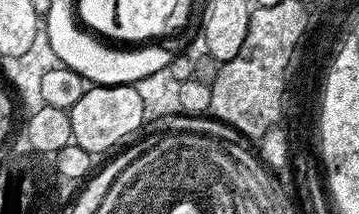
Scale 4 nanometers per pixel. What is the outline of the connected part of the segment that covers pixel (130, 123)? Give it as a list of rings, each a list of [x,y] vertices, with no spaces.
[[[126,83],[88,86],[81,101],[77,101],[77,105],[71,107],[69,114],[73,142],[81,145],[81,149],[85,149],[93,157],[99,157],[102,151],[114,152],[120,144],[130,140],[134,136],[131,134],[145,123],[141,97],[134,85]]]

